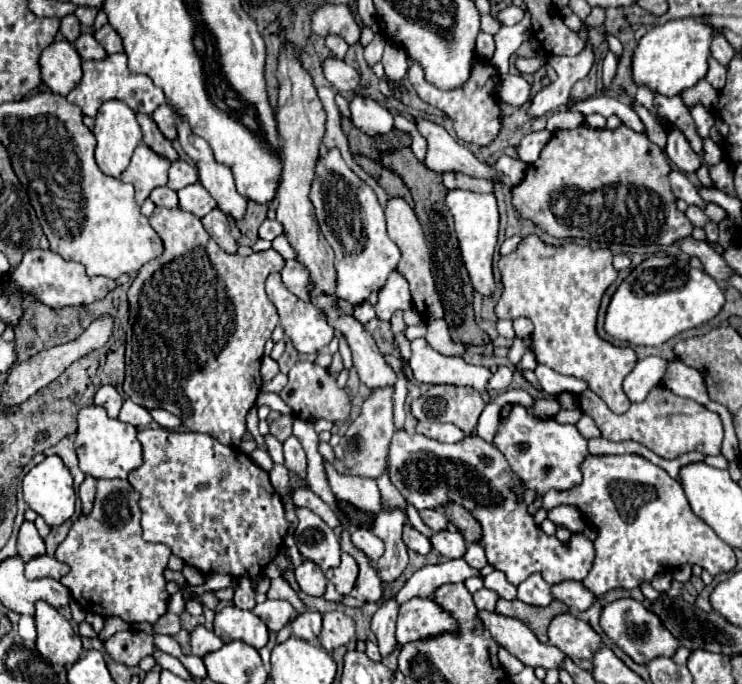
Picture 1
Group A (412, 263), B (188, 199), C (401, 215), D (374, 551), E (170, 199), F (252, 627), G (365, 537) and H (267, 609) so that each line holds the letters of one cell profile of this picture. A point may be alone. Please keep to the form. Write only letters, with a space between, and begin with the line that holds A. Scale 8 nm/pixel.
A C
B
D G
E
F
H

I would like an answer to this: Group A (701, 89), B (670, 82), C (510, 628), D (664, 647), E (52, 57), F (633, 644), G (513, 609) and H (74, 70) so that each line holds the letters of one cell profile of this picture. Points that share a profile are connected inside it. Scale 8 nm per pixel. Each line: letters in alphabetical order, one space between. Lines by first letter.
A
B
C
D F
E H
G

